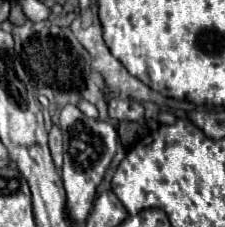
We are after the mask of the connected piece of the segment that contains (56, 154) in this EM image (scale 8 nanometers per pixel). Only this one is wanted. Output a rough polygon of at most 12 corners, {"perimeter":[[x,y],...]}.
{"perimeter":[[53,126],[49,132],[49,150],[55,168],[63,164],[61,130]]}

